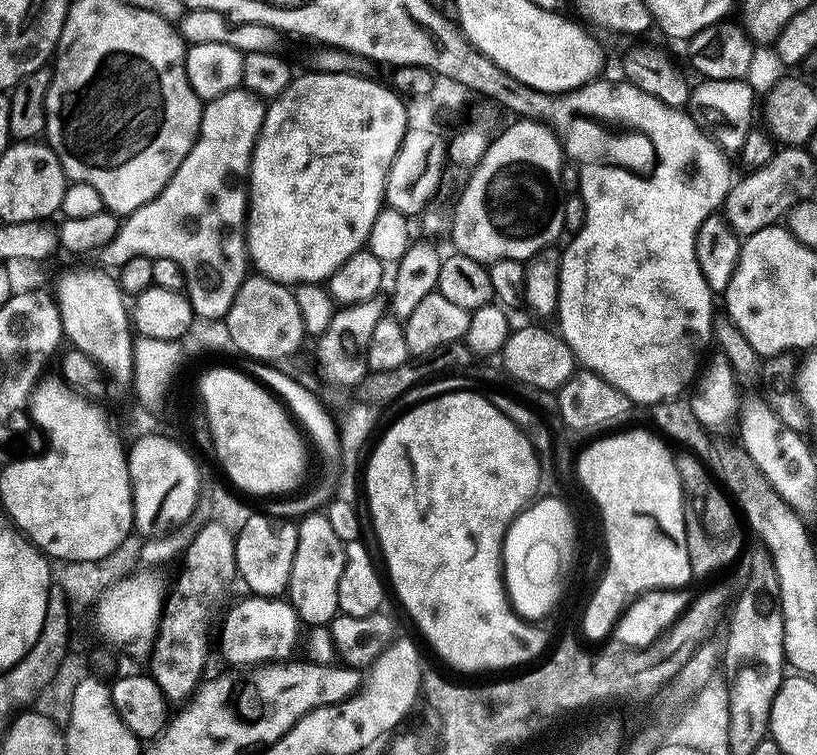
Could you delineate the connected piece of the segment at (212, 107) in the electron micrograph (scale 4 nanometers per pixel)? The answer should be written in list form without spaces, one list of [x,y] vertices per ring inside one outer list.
[[[243,87],[230,90],[204,104],[204,117],[190,154],[178,166],[170,182],[150,202],[146,202],[129,216],[123,217],[120,229],[106,246],[98,249],[99,267],[104,270],[119,270],[130,258],[147,256],[152,260],[170,258],[178,262],[184,271],[186,295],[192,303],[192,311],[202,320],[223,320],[227,316],[245,276],[250,272],[248,255],[248,201],[250,199],[250,169],[252,151],[266,111],[265,101]]]

